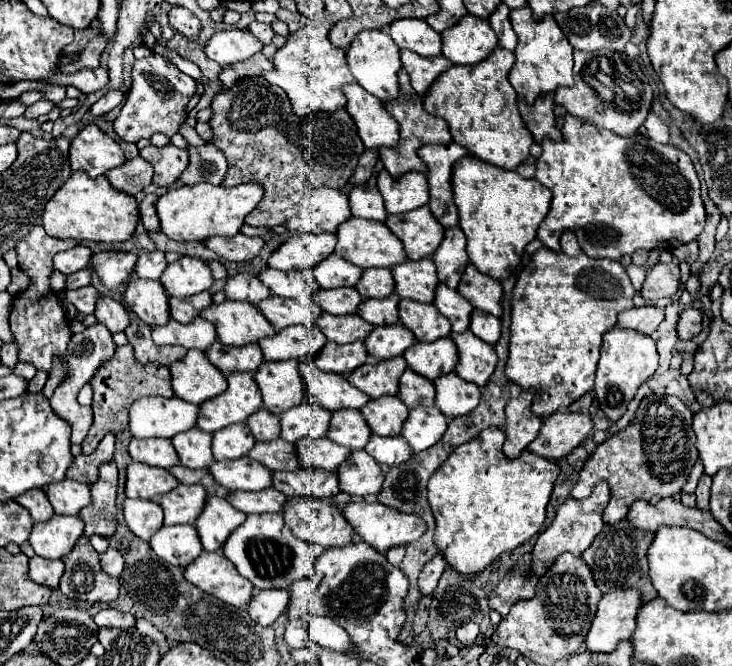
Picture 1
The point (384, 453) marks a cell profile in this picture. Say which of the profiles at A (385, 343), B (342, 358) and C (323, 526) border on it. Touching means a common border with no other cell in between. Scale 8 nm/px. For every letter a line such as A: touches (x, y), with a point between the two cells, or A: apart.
A: apart
B: apart
C: apart

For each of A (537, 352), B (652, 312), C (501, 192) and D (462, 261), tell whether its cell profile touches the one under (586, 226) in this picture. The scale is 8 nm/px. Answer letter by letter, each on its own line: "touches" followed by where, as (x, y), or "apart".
A: touches (580, 247)
B: apart
C: touches (550, 202)
D: apart

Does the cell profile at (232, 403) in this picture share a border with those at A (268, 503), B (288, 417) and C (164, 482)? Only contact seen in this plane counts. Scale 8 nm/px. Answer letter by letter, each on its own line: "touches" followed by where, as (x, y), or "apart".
A: apart
B: apart
C: apart

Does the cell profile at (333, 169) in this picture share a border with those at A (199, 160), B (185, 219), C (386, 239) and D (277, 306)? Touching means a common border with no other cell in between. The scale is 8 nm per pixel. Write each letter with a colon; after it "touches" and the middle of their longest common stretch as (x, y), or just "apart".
A: touches (224, 156)
B: touches (244, 183)
C: apart
D: apart

